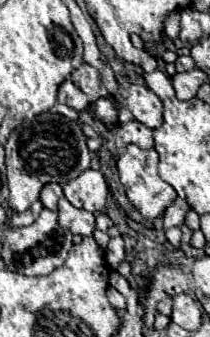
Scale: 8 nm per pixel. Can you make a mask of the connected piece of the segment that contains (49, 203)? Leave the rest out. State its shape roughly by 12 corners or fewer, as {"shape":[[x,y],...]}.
{"shape":[[47,183],[41,191],[43,207],[57,211],[59,183]]}

